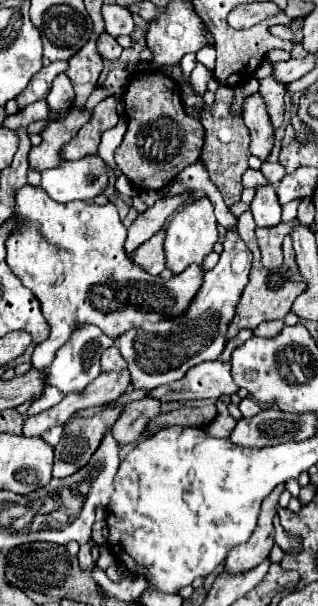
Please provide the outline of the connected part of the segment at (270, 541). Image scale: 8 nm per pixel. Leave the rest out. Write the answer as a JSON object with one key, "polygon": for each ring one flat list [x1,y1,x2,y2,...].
{"polygon":[[280,484,272,490,272,494,268,494,268,498,264,500,264,506,262,506,254,534,250,536,248,542,236,546,228,554,228,558,226,558,226,570,228,572,250,570,250,568,258,566,264,558,268,558,268,554,274,546,274,524,272,524,272,520,278,512,278,498,284,490,286,490,286,486]]}

